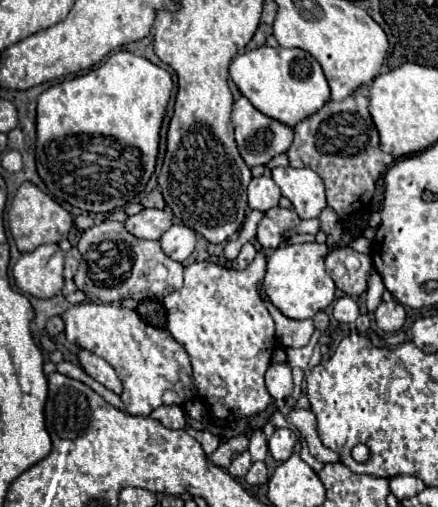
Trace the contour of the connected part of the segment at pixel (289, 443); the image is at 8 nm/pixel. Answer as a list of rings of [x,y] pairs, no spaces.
[[[276,429],[274,435],[268,439],[270,455],[276,461],[286,461],[292,455],[292,451],[294,451],[296,441],[298,441],[296,431],[292,431],[292,429]]]

